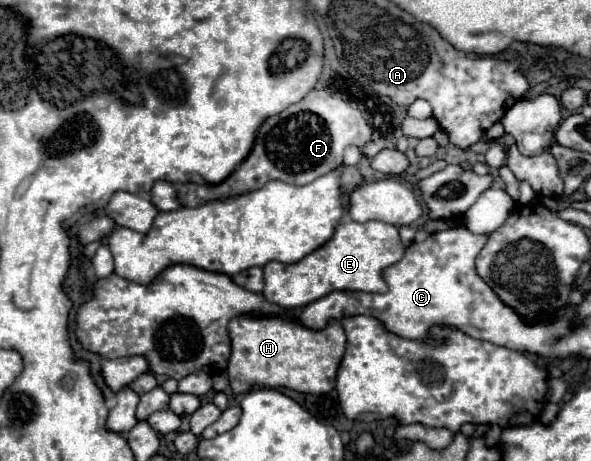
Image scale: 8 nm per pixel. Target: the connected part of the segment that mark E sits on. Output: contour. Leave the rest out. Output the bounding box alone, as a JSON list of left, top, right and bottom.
[263,221,405,309]

